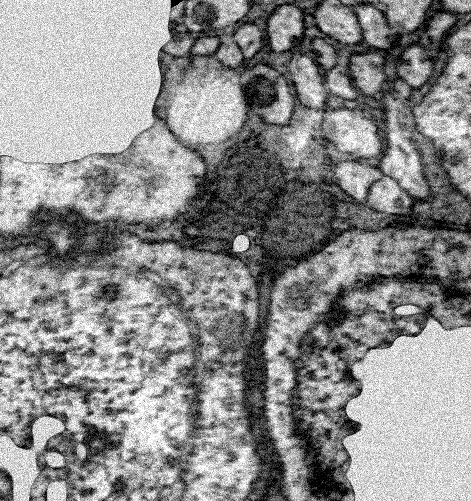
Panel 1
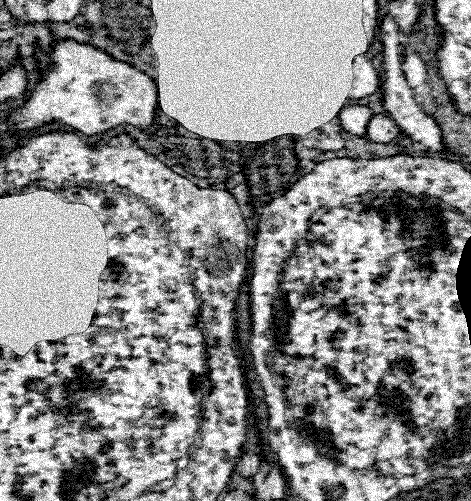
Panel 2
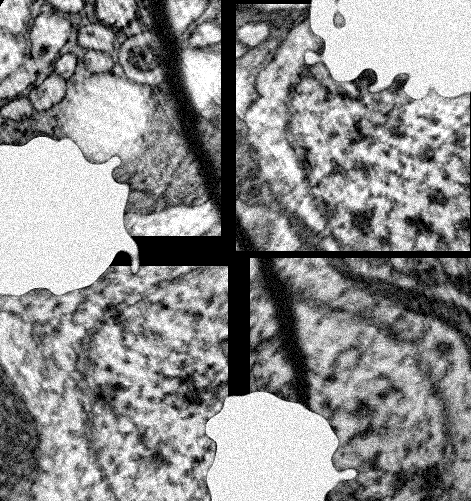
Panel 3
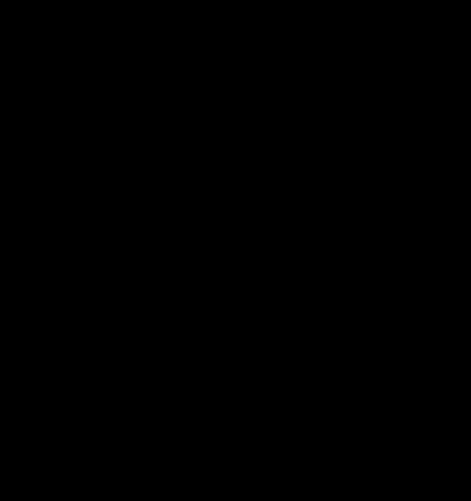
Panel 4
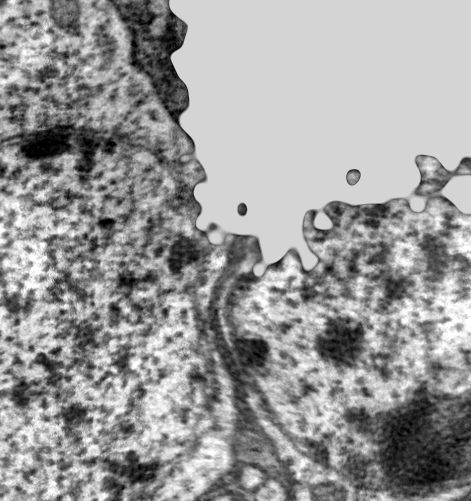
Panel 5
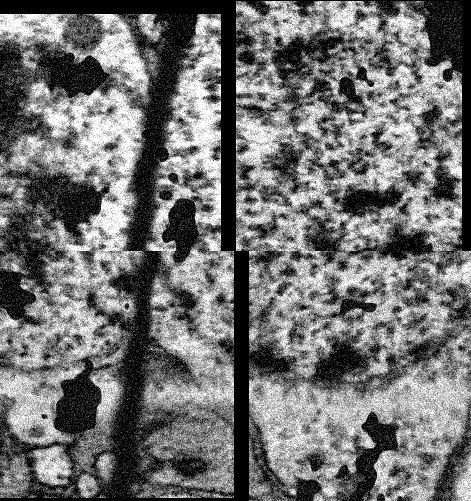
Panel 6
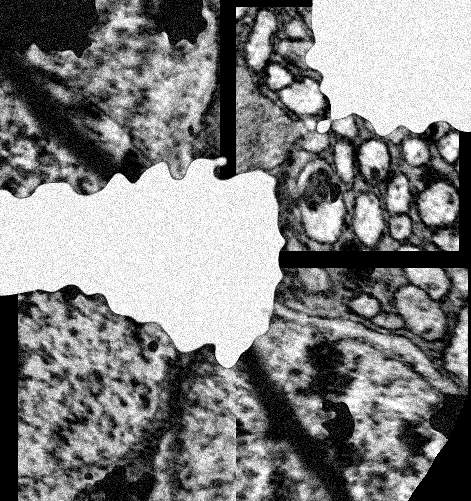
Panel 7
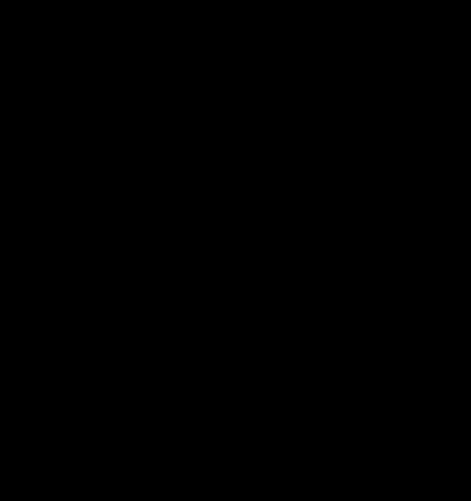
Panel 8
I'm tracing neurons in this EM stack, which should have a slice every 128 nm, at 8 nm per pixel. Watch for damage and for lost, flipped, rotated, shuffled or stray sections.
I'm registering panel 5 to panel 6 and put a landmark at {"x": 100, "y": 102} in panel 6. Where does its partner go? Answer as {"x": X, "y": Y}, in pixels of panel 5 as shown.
{"x": 317, "y": 436}

